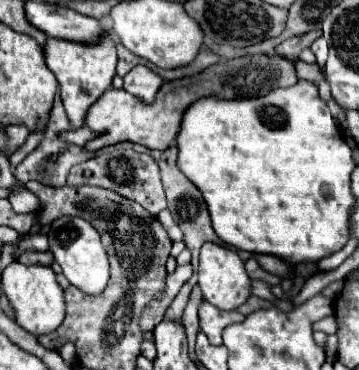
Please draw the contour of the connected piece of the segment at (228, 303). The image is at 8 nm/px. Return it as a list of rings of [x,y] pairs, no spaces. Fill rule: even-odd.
[[[206,242],[200,252],[200,268],[198,268],[198,284],[202,290],[202,298],[220,310],[236,310],[250,296],[250,278],[244,270],[244,262],[236,254],[236,250]]]

